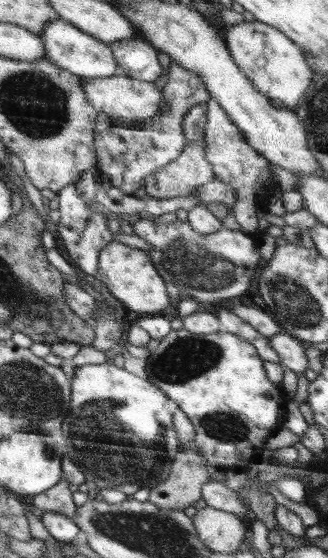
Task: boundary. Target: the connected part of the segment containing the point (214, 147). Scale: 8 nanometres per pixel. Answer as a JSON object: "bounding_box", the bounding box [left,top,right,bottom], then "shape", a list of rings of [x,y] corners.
{"bounding_box":[203,98,280,234],"shape":[[[212,98],[207,101],[207,106],[207,121],[203,137],[206,144],[207,160],[212,165],[213,170],[217,172],[220,181],[230,185],[236,191],[233,214],[234,219],[240,225],[239,230],[246,234],[252,234],[256,229],[256,205],[262,197],[262,189],[268,183],[268,185],[272,185],[274,193],[280,195],[280,183],[272,177],[272,169],[268,165],[268,160],[260,153],[256,153],[256,149],[249,145],[245,132],[229,118],[222,106]]]}

